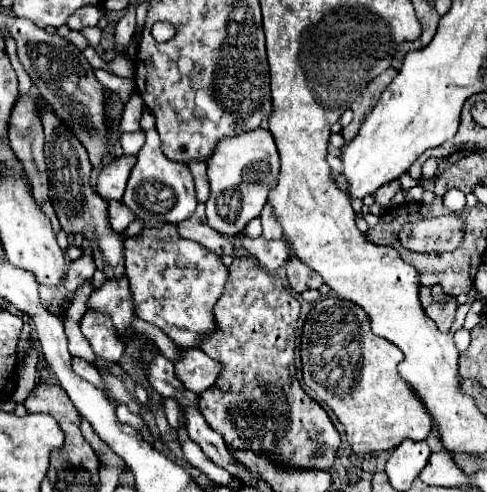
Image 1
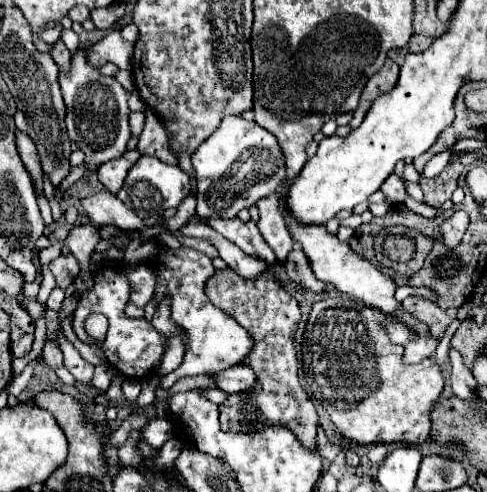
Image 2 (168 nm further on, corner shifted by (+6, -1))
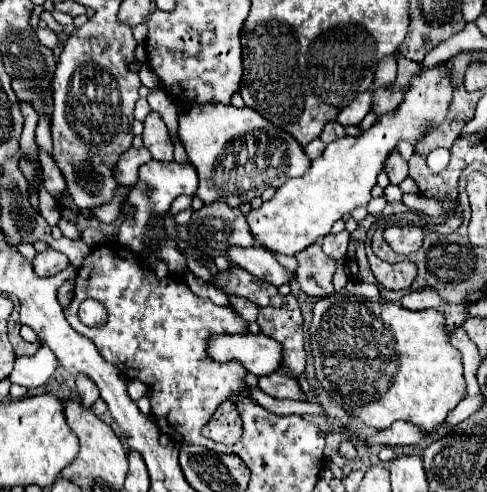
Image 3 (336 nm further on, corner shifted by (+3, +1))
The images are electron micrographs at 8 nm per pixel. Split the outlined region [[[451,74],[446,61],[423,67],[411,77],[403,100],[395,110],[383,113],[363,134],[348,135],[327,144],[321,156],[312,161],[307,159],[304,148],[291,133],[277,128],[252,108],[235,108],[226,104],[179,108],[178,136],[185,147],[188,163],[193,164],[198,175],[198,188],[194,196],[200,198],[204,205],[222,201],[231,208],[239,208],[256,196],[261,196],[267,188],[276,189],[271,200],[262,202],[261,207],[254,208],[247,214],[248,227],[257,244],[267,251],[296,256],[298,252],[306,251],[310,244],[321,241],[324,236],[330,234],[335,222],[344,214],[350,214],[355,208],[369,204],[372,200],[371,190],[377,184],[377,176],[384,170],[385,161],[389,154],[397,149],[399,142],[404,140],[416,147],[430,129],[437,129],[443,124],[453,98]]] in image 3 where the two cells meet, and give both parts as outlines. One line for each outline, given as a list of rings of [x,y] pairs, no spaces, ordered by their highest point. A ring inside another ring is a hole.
[[[446,61],[439,62],[435,66],[423,67],[419,73],[411,77],[409,87],[404,93],[403,100],[395,110],[383,113],[369,130],[358,136],[345,136],[330,144],[327,144],[324,152],[312,160],[307,172],[303,176],[290,178],[286,184],[276,188],[271,200],[262,202],[261,207],[252,209],[247,214],[248,227],[252,237],[256,238],[257,244],[262,245],[271,253],[280,253],[289,256],[296,256],[298,252],[306,251],[310,244],[321,241],[324,236],[331,233],[331,228],[340,220],[344,214],[350,214],[361,206],[367,206],[372,200],[371,190],[377,184],[379,172],[384,170],[385,161],[391,152],[404,140],[411,146],[416,147],[422,142],[430,129],[437,129],[443,124],[448,115],[453,98],[453,82],[451,69]]]
[[[206,104],[179,108],[178,136],[185,147],[188,163],[193,164],[198,175],[198,188],[194,196],[200,198],[204,205],[222,201],[231,208],[239,208],[261,196],[267,188],[279,188],[290,178],[303,176],[311,161],[307,159],[304,148],[291,133],[282,131],[265,120],[252,108],[235,108],[226,104]]]

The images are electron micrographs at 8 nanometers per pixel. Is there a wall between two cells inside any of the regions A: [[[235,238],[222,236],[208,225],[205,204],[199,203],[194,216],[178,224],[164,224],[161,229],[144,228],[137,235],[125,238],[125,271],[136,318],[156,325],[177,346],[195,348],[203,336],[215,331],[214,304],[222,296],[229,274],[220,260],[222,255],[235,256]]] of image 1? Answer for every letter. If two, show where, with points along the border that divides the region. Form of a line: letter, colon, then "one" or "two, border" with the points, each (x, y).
A: two, border (176, 224), (177, 231), (183, 237), (195, 240), (219, 256)

